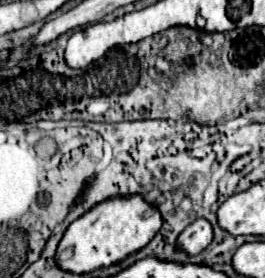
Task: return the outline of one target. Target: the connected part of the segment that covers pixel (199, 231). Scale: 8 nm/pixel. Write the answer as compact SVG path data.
M198 218L194 220L178 238L178 246L182 250L186 250L188 254L198 254L202 252L214 238L214 230L212 224L206 218Z

